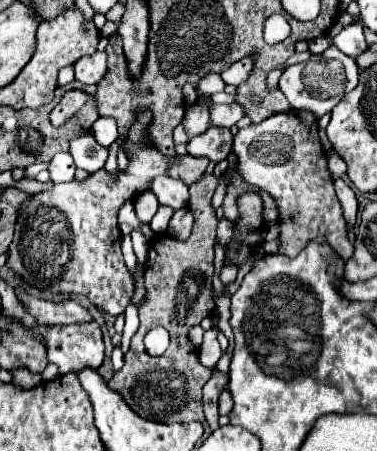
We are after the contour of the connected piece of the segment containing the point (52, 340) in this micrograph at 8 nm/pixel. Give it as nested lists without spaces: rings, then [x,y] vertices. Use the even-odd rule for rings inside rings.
[[[95,321],[81,325],[37,327],[47,341],[49,361],[65,373],[79,373],[79,369],[99,369],[105,357],[101,329]]]

